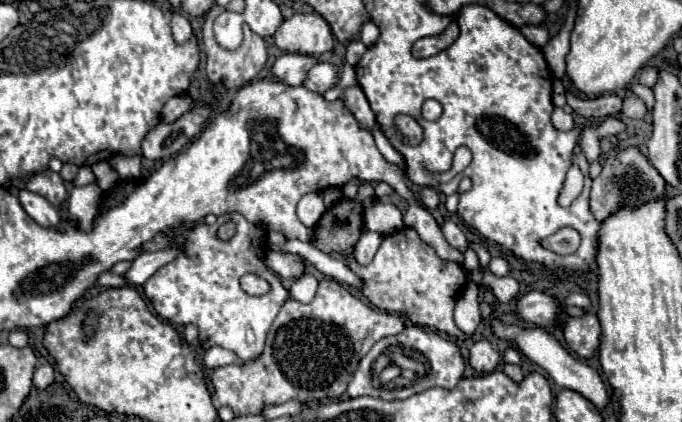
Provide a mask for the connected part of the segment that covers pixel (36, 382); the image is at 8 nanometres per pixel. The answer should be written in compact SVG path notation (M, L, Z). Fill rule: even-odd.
M51 364L39 366L39 368L35 370L35 374L33 374L33 386L35 386L37 390L45 390L51 382L53 382L53 368L51 368Z

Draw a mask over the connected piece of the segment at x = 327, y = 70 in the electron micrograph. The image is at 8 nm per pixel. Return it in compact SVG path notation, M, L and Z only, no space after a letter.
M319 62L315 64L309 72L307 72L307 78L305 78L305 88L309 88L311 92L317 92L317 94L323 94L325 90L329 90L331 86L335 86L337 82L337 68L333 64L327 64L327 62Z

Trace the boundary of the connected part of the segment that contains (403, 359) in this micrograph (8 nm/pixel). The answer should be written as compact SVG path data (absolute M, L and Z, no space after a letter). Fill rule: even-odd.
M407 326L401 334L387 336L383 340L375 342L373 348L361 358L361 362L347 386L347 396L349 398L373 396L373 398L381 398L381 400L407 400L409 396L421 394L435 386L453 390L457 386L457 382L461 380L463 370L465 370L465 362L463 362L463 356L453 340L445 340L445 336L441 336L437 332L429 332L421 326Z

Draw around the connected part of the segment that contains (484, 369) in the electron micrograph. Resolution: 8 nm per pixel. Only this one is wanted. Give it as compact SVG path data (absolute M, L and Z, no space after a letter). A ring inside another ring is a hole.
M479 340L469 348L471 356L469 356L469 364L475 370L475 374L489 374L497 368L501 354L497 350L493 350L493 346L487 340Z

